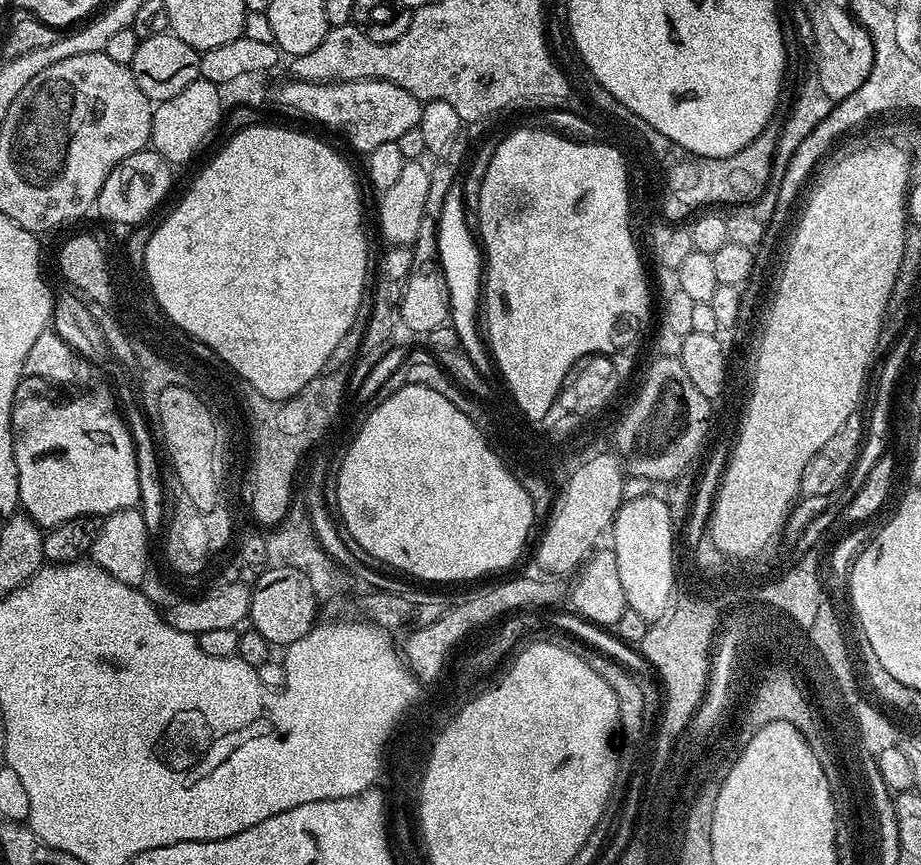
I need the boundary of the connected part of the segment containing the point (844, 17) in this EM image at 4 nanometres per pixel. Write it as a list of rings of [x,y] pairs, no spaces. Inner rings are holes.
[[[848,6],[843,9],[816,8],[814,23],[814,32],[820,32],[820,49],[814,52],[814,73],[820,80],[824,80],[824,88],[828,88],[832,96],[840,96],[843,100],[850,98],[850,94],[854,94],[854,90],[858,90],[858,86],[862,86],[862,82],[870,78],[870,70],[873,68],[873,42],[870,34],[856,21]]]

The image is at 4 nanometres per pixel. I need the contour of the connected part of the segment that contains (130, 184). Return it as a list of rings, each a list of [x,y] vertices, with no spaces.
[[[145,150],[138,154],[130,154],[130,158],[126,158],[122,162],[118,162],[118,166],[114,166],[114,170],[110,170],[110,178],[106,178],[106,182],[102,186],[102,190],[98,194],[94,208],[104,220],[109,220],[112,224],[136,224],[132,226],[140,226],[160,203],[168,196],[168,191],[172,188],[172,172],[167,160],[159,156],[154,150]]]

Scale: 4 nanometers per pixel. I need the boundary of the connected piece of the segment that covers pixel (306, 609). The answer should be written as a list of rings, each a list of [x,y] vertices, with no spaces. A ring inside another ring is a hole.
[[[269,567],[261,571],[260,577],[250,588],[250,624],[255,631],[266,638],[269,645],[287,646],[302,638],[317,623],[316,605],[318,599],[310,580],[300,569]]]

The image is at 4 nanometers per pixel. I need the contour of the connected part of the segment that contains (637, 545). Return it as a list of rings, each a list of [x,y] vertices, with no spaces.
[[[659,495],[625,499],[616,512],[615,532],[614,551],[627,607],[649,622],[656,621],[670,603],[670,588],[675,580],[675,566],[672,563],[674,531],[666,500]]]

